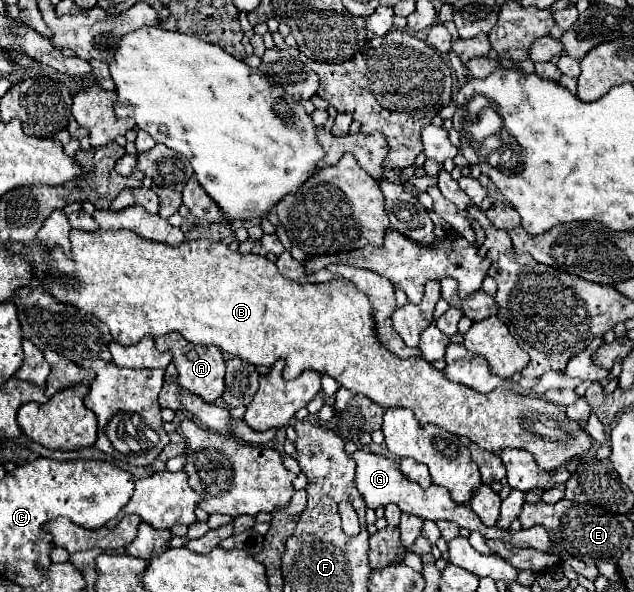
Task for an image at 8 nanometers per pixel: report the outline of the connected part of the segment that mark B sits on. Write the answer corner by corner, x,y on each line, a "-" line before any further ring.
70,230
72,242
72,260
60,248
46,248
38,240
34,246
22,246
20,256
28,258
32,264
36,288
50,294
62,304
86,310
94,318
102,320
110,328
114,342
122,346
136,344
144,336
162,336
168,332
182,334
188,342
194,344
214,344
222,352
238,356
254,366
272,366
278,358
286,360
284,378
294,380
304,370
314,370
320,374
332,376
340,386
364,394
382,408
402,406
414,412
416,420
424,424
436,424
438,428
448,430
456,436
466,436
484,450
500,452
504,448
522,448
528,450
534,460
544,470
554,470
570,458
592,446
584,428
568,420
564,408
540,396
524,396
516,392
494,390
490,394
478,394
458,382
450,382
442,370
436,370
422,356
414,358
396,358
392,352
382,348
382,342
376,336
376,326
372,318
372,306
366,294
358,292
352,282
344,278
334,278
324,284
294,282
284,278
276,264
266,256
258,254
240,254
230,250
222,242
210,240
192,240
182,242
180,246
158,244
146,238
136,236
128,230

